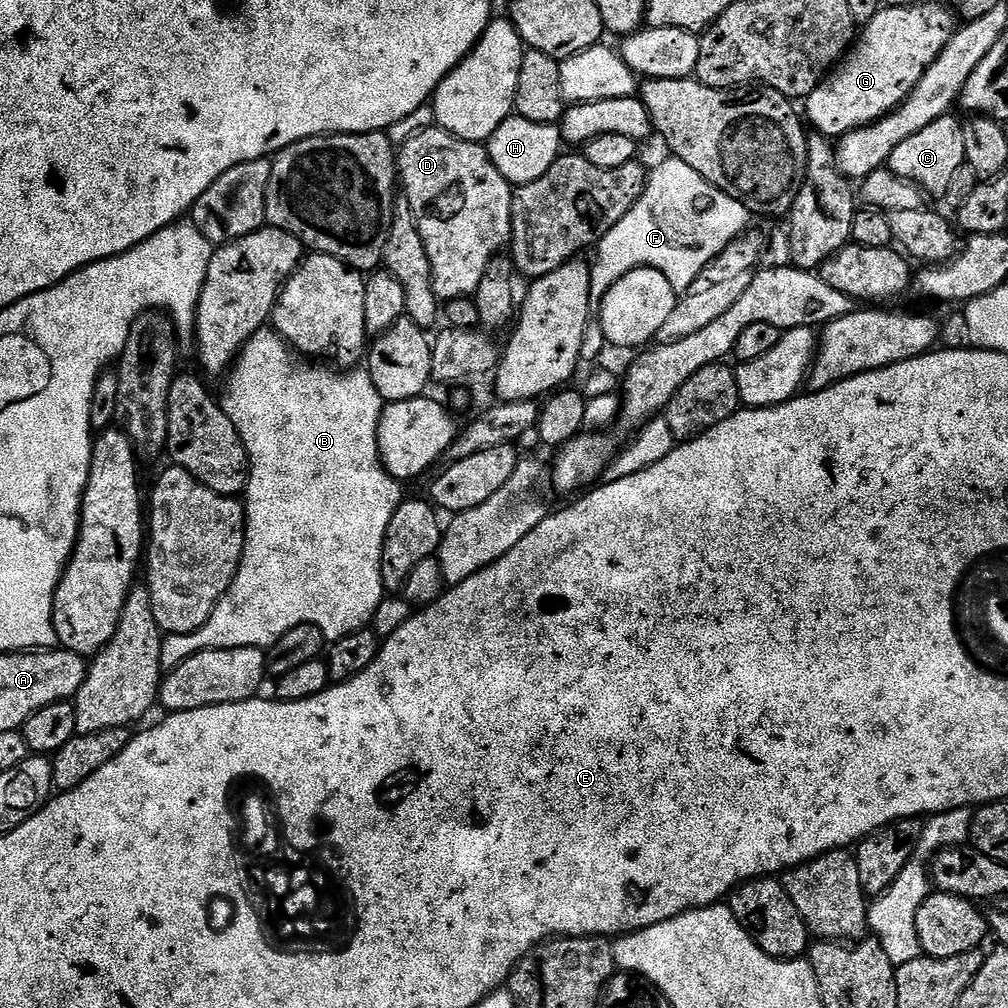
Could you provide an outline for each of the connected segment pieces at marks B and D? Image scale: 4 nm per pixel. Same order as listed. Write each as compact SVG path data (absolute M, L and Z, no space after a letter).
M265 326L253 334L244 344L244 349L240 351L239 357L227 373L226 379L228 379L226 411L230 422L234 422L234 430L238 430L248 455L248 486L242 496L244 553L242 554L242 562L234 574L234 582L230 582L226 594L222 594L222 598L214 606L214 610L205 624L190 634L164 636L162 662L160 663L161 669L164 670L177 668L186 658L211 648L262 648L267 650L278 642L278 638L282 638L282 634L294 630L294 626L302 626L303 624L318 626L318 630L322 630L325 641L341 640L354 634L359 628L371 625L373 623L371 621L372 615L379 610L380 603L386 599L382 574L380 573L382 546L386 538L386 526L390 526L390 518L402 499L402 493L400 493L402 484L384 469L384 464L380 461L378 422L386 401L378 394L378 390L374 390L374 382L368 376L367 371L337 370L332 366L321 366L319 363L297 358L288 341L281 338L279 332Z
M439 126L427 128L399 145L398 180L402 194L410 202L418 234L422 234L426 254L430 258L436 299L447 302L460 297L475 297L478 282L482 282L482 274L486 274L486 266L490 266L492 259L512 243L513 185L495 168L484 144L460 140Z

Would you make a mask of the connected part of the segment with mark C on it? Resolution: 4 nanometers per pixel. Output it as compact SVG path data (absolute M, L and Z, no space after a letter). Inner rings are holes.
M949 114L938 118L930 122L926 130L918 130L918 134L906 138L902 146L894 146L894 154L890 154L886 167L894 174L898 174L898 178L916 184L921 192L929 197L942 198L950 186L952 175L957 172L958 166L965 163L966 146L962 146L964 125L954 117L955 115Z

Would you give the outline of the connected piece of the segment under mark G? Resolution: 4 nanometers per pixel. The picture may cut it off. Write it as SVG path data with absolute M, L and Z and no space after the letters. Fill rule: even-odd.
M917 2L909 8L881 7L872 21L863 25L850 54L803 101L802 112L807 123L811 127L813 124L819 135L829 138L875 124L893 112L918 86L934 58L952 41L957 27L953 9L951 12L944 4Z

